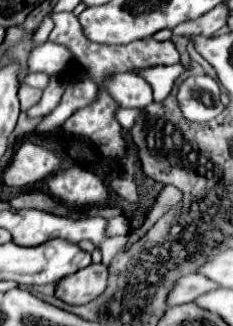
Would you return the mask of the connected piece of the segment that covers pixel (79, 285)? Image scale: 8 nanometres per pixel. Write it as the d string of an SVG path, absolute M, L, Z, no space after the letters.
M89 264L89 268L83 268L57 284L57 298L67 304L87 304L105 292L107 276L109 268L105 264Z

